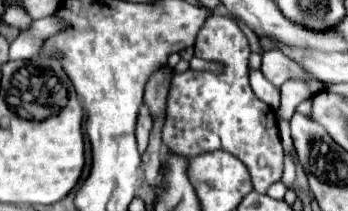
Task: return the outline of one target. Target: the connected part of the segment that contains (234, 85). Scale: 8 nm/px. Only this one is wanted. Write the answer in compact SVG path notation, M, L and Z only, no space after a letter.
M210 16L199 31L194 56L224 65L224 72L194 72L176 74L168 96L168 116L162 130L162 140L168 150L176 150L186 158L204 152L226 150L240 158L252 176L254 190L264 194L270 184L282 178L282 142L272 110L254 96L248 82L249 42L236 22L226 16Z

